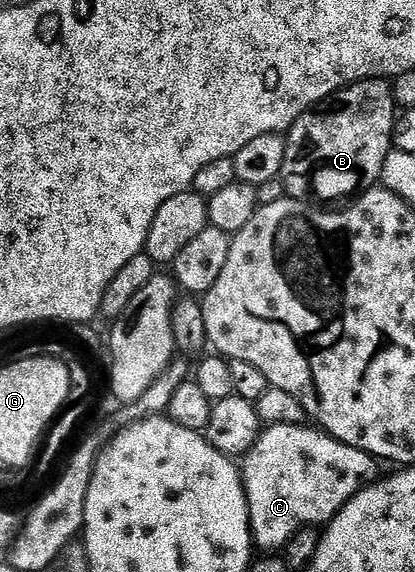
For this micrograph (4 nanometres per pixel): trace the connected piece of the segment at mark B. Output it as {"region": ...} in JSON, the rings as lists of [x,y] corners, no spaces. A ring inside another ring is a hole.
{"region":[[[386,79],[360,80],[359,83],[338,93],[333,103],[327,107],[299,116],[286,133],[287,154],[281,179],[286,184],[288,197],[307,198],[310,197],[307,196],[310,192],[316,192],[323,200],[339,200],[342,196],[354,197],[380,183],[385,158],[389,158],[393,151],[393,141],[397,136],[397,105],[392,85]]]}

